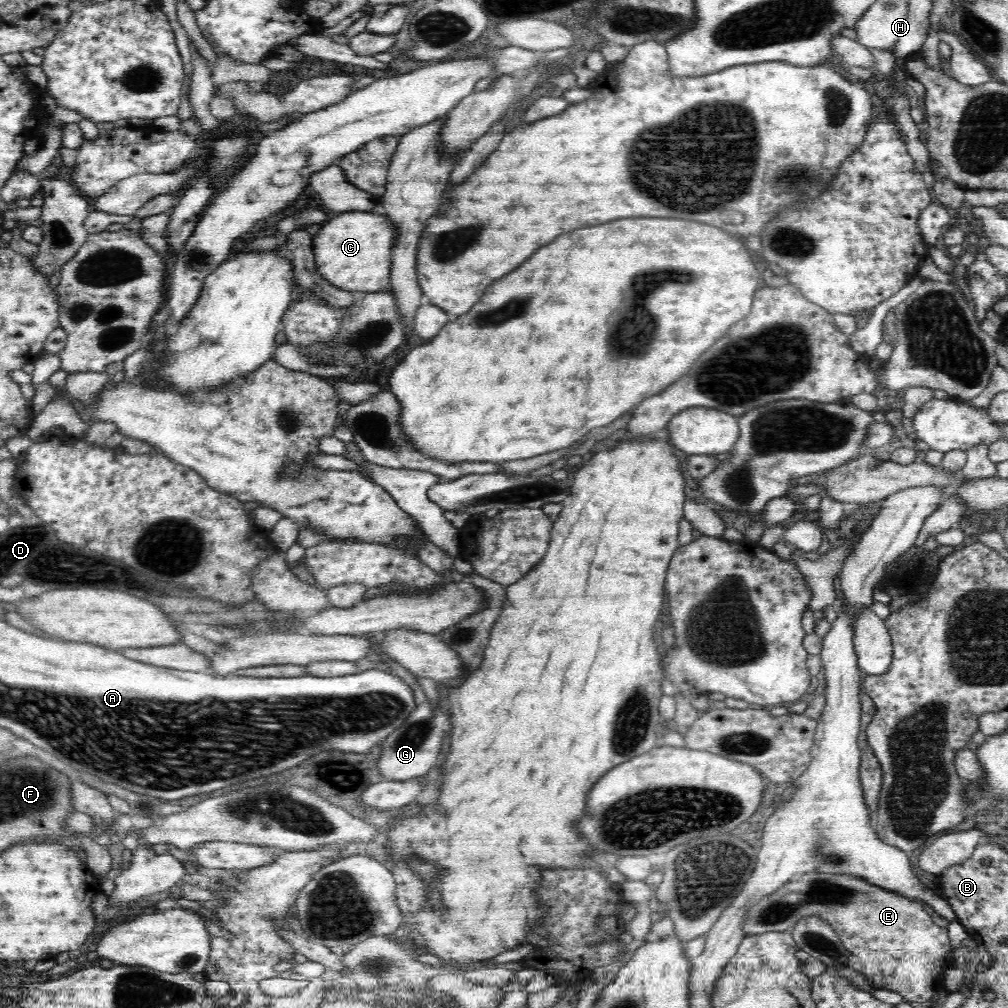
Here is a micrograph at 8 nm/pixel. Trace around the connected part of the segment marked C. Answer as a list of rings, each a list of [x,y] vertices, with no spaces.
[[[381,209],[350,211],[335,214],[314,235],[312,245],[316,253],[316,267],[324,279],[339,289],[352,292],[373,293],[390,287],[392,248],[398,233],[394,223]]]

